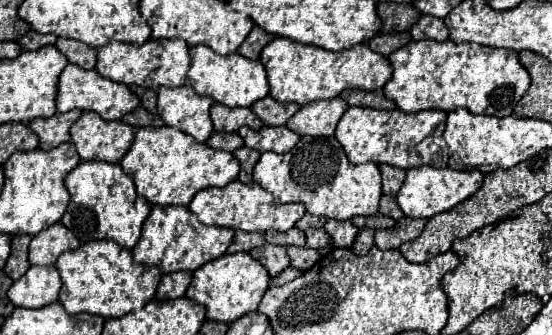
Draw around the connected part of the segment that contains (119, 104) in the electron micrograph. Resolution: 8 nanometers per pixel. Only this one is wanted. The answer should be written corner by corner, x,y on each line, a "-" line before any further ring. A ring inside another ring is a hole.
66,65
64,71
60,73
58,81
60,81
58,83
60,87
58,87
58,93
56,93
56,109
60,113
66,113
70,109
80,109
80,111
94,111
104,121
116,121
116,119
134,111
140,105
138,97
126,85
112,83
110,79
96,75
94,69
86,71
86,69
80,69
76,65

